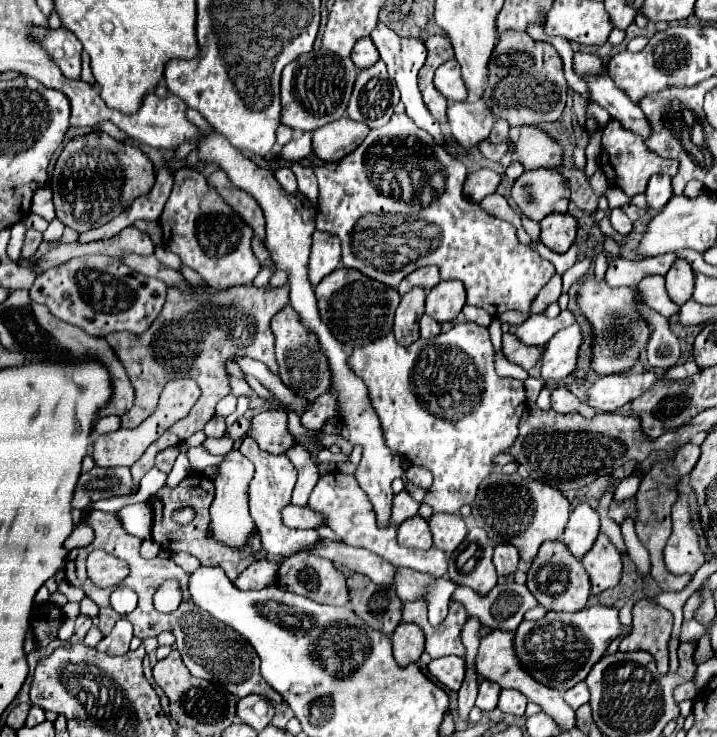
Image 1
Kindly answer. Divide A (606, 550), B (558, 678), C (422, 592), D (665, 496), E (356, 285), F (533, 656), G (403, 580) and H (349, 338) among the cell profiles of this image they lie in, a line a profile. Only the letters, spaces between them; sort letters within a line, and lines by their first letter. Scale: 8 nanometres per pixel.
A
B F
C G
D
E H

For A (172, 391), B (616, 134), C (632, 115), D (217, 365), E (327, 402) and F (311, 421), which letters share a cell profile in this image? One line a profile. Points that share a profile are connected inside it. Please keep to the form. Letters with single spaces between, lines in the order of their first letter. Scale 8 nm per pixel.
A
B
C
D
E F

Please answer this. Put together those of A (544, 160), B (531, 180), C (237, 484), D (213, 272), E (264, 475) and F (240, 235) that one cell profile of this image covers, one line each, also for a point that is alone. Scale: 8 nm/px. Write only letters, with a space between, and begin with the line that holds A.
A
B
C
D F
E

